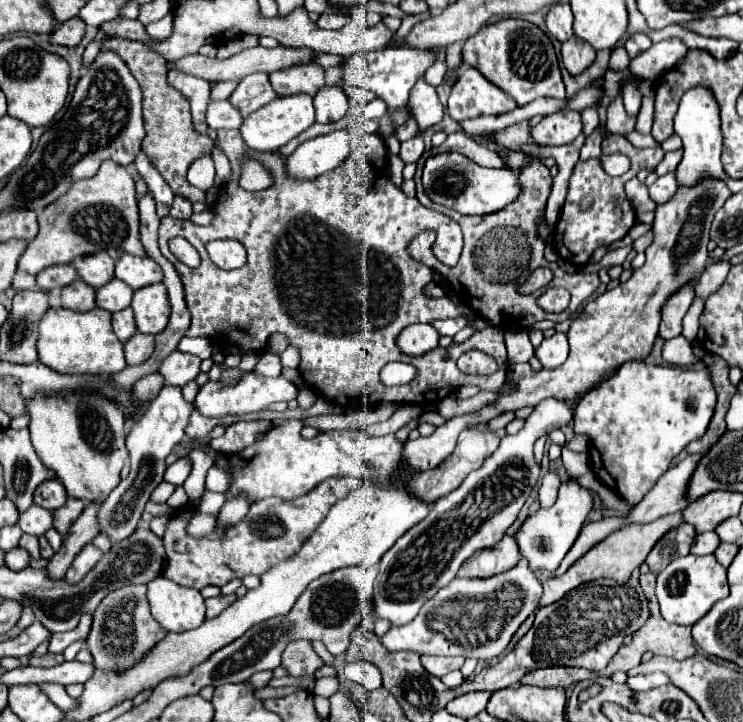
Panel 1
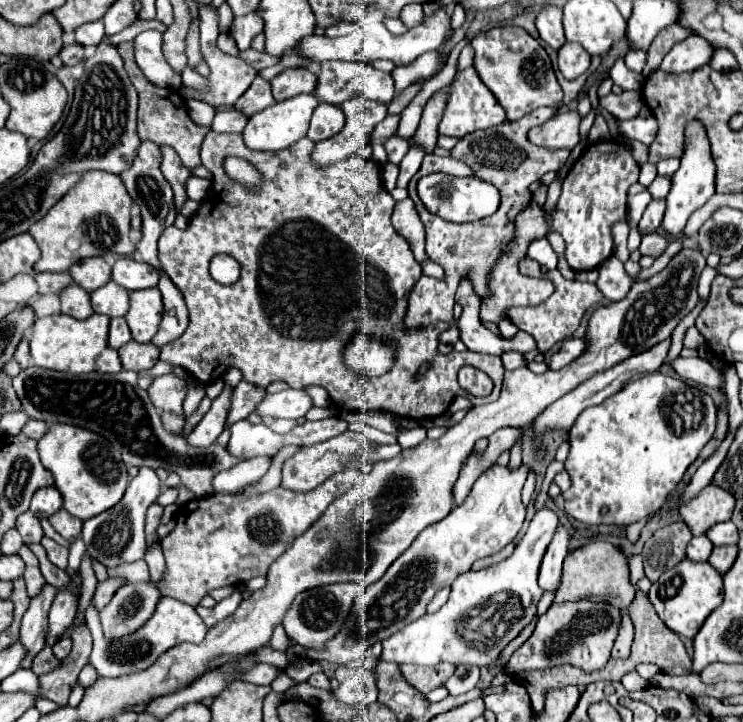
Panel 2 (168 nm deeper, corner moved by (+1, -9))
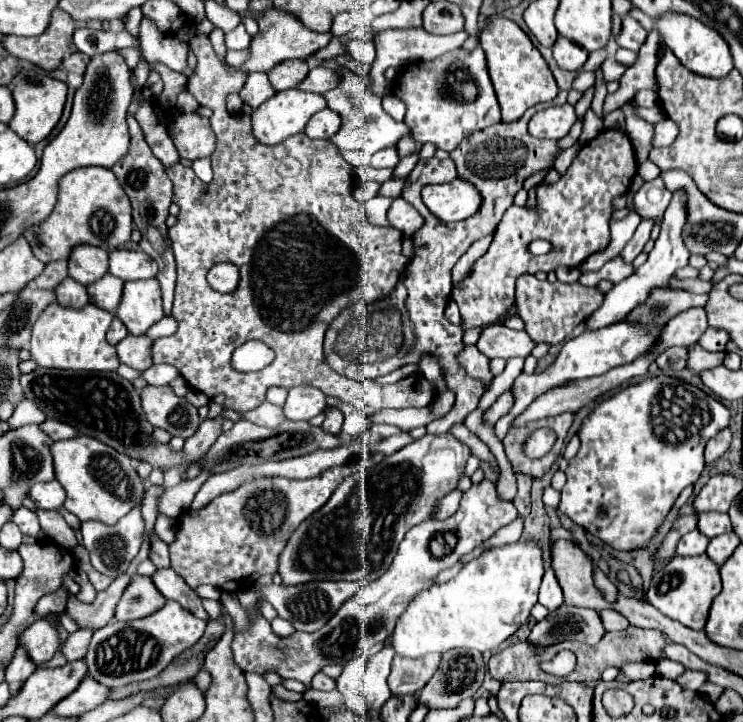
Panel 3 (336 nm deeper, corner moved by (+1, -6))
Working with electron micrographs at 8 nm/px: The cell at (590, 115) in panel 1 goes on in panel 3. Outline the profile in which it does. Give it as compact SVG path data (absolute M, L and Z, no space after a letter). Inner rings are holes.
M578 72L572 88L578 92L586 92L594 84L594 72Z

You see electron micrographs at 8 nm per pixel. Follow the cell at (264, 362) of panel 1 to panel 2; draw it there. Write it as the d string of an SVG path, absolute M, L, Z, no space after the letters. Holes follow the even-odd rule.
M240 381L234 389L234 395L232 395L232 405L230 405L230 413L228 413L228 425L240 421L240 419L246 419L256 403L260 403L266 395L266 389L264 387L256 387L248 381Z

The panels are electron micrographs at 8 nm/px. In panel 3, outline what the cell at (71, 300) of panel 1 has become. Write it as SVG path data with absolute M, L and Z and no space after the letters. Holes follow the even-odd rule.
M66 278L62 280L60 286L56 286L56 300L62 306L70 306L70 308L82 308L88 304L88 292L86 286L82 286L80 282L76 282L74 278Z

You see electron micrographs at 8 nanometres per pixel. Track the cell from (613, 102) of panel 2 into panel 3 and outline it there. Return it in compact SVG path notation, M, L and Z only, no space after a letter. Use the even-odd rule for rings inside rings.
M654 106L654 108L650 108L650 110L648 110L648 108L638 108L638 114L640 114L644 120L652 122L652 124L666 120L666 116L664 116L664 110L662 110L660 106Z

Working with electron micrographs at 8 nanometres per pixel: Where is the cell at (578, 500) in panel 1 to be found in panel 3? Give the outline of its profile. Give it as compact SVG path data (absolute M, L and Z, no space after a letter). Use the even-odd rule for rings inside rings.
M548 568L548 572L544 574L544 580L542 580L542 586L540 586L540 596L538 596L538 602L542 606L546 606L550 612L554 612L556 608L562 606L562 588L552 572L552 568Z

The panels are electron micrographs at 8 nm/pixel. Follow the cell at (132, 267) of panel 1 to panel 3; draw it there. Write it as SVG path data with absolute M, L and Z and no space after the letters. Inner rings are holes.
M116 248L110 252L110 270L108 272L118 276L120 280L128 282L128 280L144 280L144 278L156 276L158 266L140 248L136 248L136 250Z

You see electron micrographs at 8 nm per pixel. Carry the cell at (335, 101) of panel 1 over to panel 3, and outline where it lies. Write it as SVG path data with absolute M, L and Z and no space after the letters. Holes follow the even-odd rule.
M324 108L324 110L316 112L316 116L310 118L304 134L308 138L332 138L340 130L340 124L342 124L340 116L336 112L332 112L330 108Z

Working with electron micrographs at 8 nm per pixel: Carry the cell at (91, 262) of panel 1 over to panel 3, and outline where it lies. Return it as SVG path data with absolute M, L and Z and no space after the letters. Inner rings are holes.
M76 246L68 258L68 270L74 280L88 286L108 272L108 252L98 246Z

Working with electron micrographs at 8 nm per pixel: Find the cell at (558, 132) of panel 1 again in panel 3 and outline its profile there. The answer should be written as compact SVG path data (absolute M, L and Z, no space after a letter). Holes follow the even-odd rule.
M562 104L562 106L552 106L546 110L540 110L532 116L528 122L528 130L536 138L550 138L550 140L560 140L568 134L572 124L576 122L574 106L572 104Z

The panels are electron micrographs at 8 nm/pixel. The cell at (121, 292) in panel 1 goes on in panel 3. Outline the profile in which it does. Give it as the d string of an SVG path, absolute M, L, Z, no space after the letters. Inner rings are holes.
M104 274L102 280L96 280L88 286L90 302L98 308L104 308L108 312L116 312L120 298L122 298L122 286L124 282L112 274Z

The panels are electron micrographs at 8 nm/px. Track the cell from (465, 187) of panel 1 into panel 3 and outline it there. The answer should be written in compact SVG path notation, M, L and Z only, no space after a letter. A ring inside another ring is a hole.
M452 180L446 184L430 184L422 190L422 200L426 208L442 222L464 220L478 212L480 192L466 180Z

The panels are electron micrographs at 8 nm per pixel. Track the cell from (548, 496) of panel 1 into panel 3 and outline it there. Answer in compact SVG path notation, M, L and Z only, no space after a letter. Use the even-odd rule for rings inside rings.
M516 542L484 552L480 558L464 564L452 580L416 594L396 622L396 654L422 658L430 652L440 654L458 646L480 652L496 650L528 620L538 600L542 576L542 550L536 542Z

